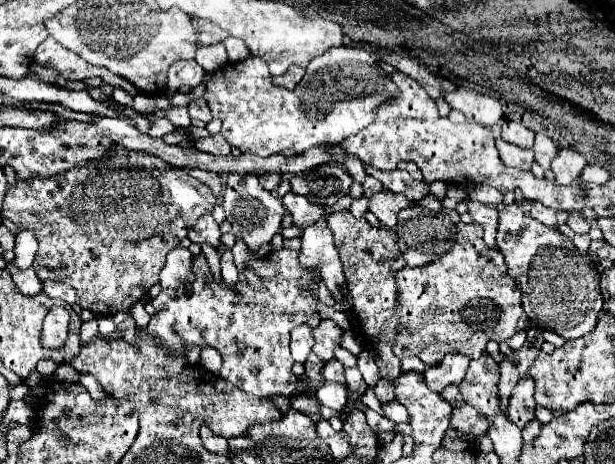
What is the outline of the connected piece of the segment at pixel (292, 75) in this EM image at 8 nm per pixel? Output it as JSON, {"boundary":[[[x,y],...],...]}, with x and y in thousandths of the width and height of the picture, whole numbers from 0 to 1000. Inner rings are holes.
{"boundary":[[[476,140],[476,144],[470,144],[470,153],[467,153],[463,162],[457,162],[457,166],[444,166],[441,175],[444,175],[444,183],[463,188],[463,192],[480,192],[483,179],[493,170],[493,162],[496,162],[496,149]]]}

